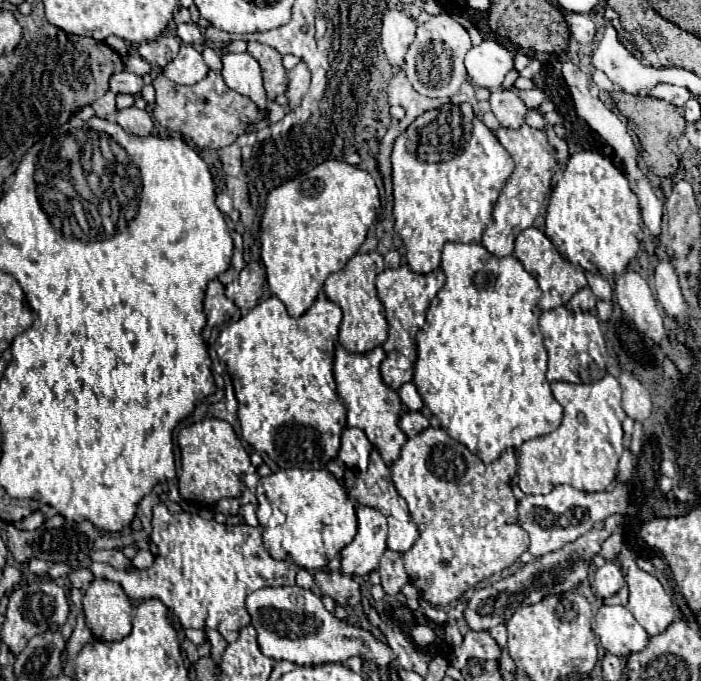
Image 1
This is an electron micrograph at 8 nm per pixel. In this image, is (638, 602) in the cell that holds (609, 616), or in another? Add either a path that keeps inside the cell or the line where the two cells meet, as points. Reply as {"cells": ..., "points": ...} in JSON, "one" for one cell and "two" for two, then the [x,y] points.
{"cells":"two","points":[[626,607],[631,611],[637,623],[650,636]]}

